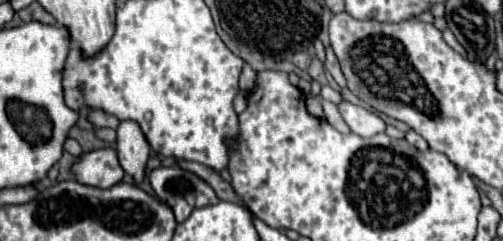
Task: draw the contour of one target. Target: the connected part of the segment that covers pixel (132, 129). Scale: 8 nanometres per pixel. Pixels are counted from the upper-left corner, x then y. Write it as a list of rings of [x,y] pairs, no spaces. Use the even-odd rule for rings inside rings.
[[[121,122],[117,128],[117,156],[123,172],[141,184],[149,160],[149,144],[135,122]]]

